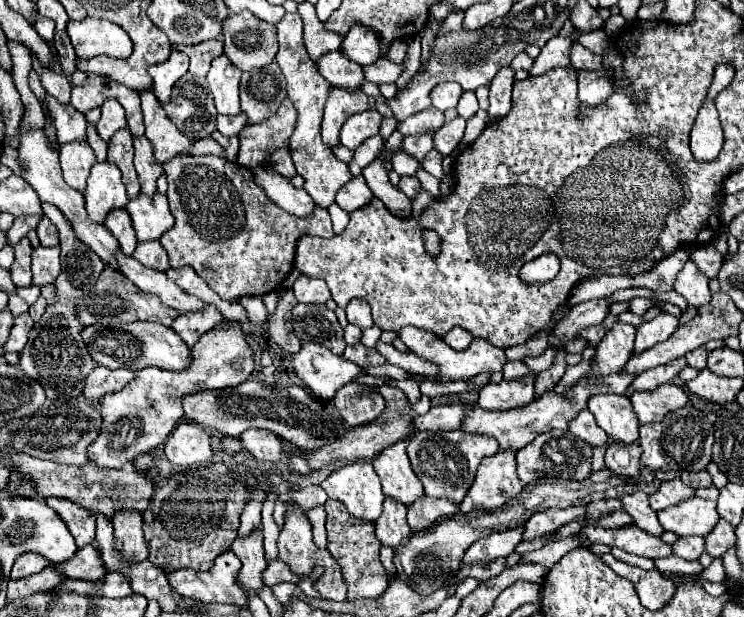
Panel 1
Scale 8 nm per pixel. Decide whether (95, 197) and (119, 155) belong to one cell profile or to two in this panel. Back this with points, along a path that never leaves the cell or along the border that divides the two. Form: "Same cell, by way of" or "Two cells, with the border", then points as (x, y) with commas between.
Two cells, with the border (108, 160), (110, 163), (116, 165), (116, 167), (118, 167), (118, 169), (121, 171), (121, 178), (124, 182), (124, 185), (126, 186), (130, 199)

